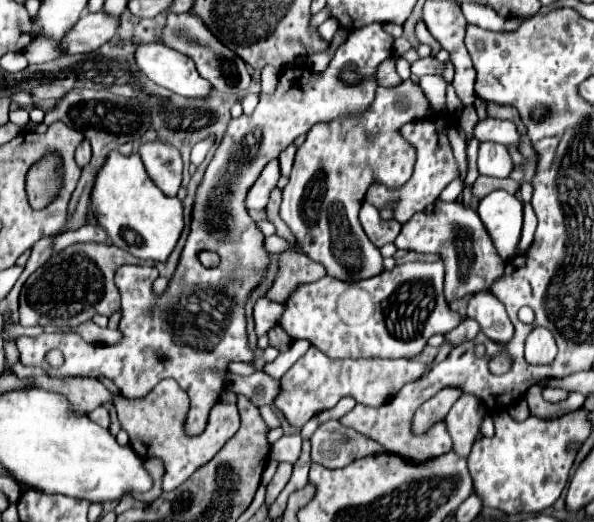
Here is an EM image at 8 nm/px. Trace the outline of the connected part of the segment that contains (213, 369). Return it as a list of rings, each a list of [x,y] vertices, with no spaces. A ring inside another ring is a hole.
[[[371,23],[349,33],[349,39],[337,49],[323,73],[313,73],[307,67],[291,67],[279,77],[273,93],[261,91],[259,105],[251,115],[231,119],[227,133],[205,171],[195,197],[191,233],[167,291],[159,299],[153,297],[151,283],[157,277],[155,267],[123,265],[115,275],[115,283],[121,291],[123,311],[119,321],[119,329],[123,331],[121,343],[87,343],[79,335],[57,333],[19,337],[17,347],[21,353],[21,363],[37,365],[45,369],[47,375],[57,379],[107,377],[119,387],[119,393],[129,399],[145,397],[161,379],[171,377],[181,385],[181,389],[187,391],[191,399],[187,433],[201,433],[207,423],[209,409],[219,401],[227,363],[249,363],[255,359],[247,347],[243,301],[247,293],[261,281],[269,257],[263,249],[263,233],[257,229],[255,221],[245,209],[247,189],[251,183],[255,183],[267,161],[279,157],[285,147],[289,147],[299,135],[305,135],[315,123],[331,121],[339,115],[351,115],[365,109],[375,97],[375,71],[379,63],[391,55],[391,49],[393,37],[385,33],[379,23]],[[347,65],[355,65],[355,71],[361,77],[359,83],[349,85],[341,81],[341,73],[347,69]],[[205,249],[221,255],[219,267],[205,269],[201,265],[199,253]],[[49,349],[63,351],[65,363],[59,369],[51,369],[45,363],[45,353]]]

